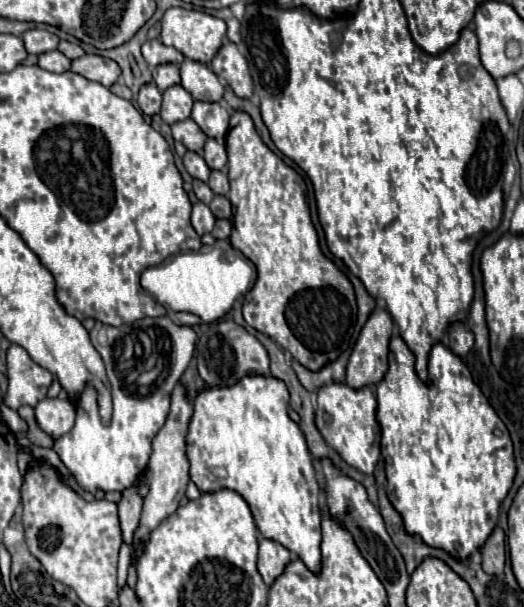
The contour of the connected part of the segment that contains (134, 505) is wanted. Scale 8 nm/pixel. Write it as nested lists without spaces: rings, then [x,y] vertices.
[[[138,483],[122,491],[122,499],[118,501],[118,513],[120,513],[120,527],[122,527],[122,539],[132,545],[134,529],[138,527],[138,519],[142,513],[142,497],[138,493]]]

